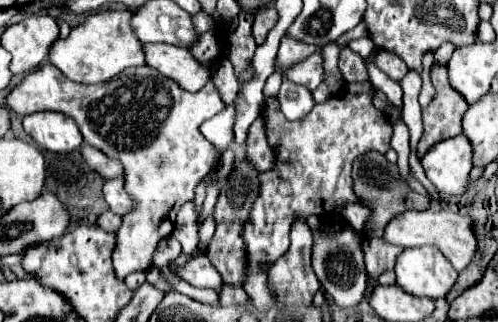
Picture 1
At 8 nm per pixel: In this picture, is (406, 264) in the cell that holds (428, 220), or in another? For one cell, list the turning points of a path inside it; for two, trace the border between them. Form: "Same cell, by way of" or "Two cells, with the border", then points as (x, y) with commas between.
Two cells, with the border (405, 248), (427, 245), (435, 246), (447, 257), (451, 265), (458, 272)

